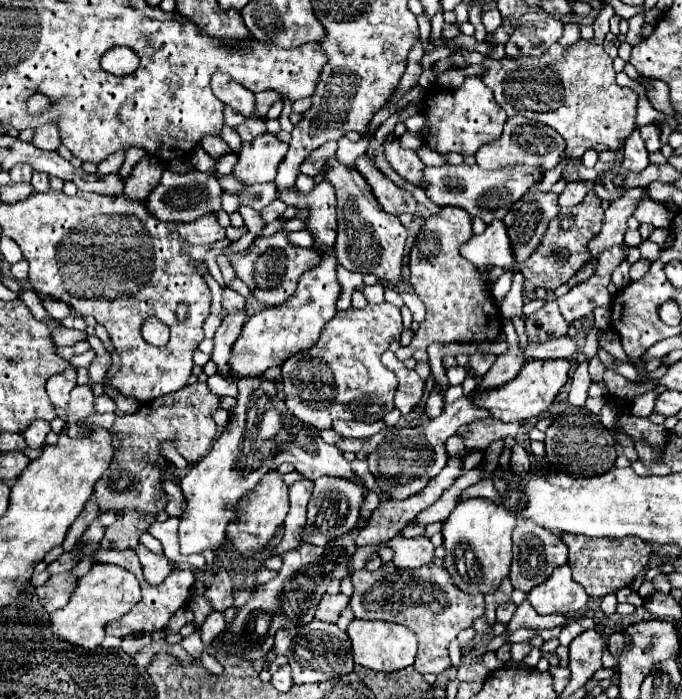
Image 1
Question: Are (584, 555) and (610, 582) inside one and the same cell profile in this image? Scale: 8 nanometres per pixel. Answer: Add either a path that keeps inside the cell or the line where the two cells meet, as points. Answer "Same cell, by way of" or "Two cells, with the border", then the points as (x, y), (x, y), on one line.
Same cell, by way of (586, 572), (605, 578)

